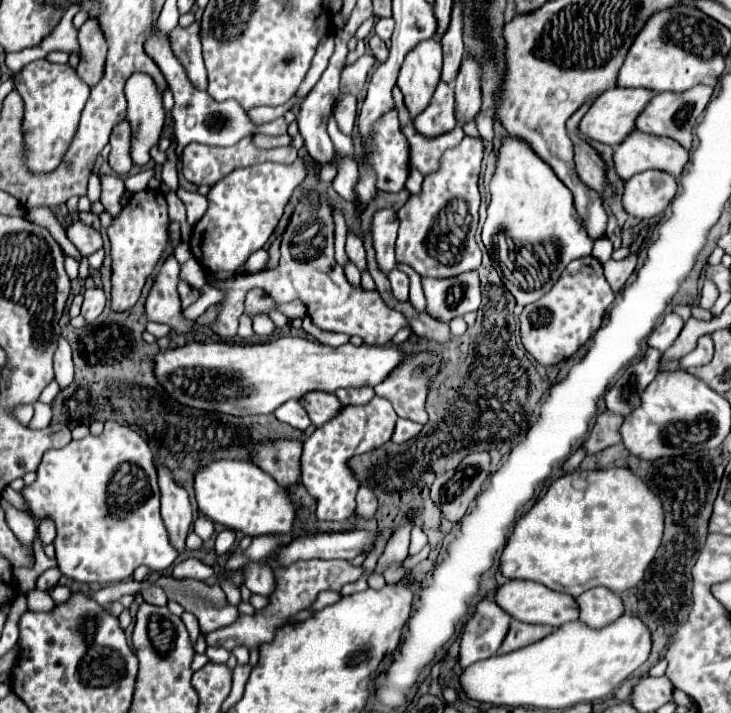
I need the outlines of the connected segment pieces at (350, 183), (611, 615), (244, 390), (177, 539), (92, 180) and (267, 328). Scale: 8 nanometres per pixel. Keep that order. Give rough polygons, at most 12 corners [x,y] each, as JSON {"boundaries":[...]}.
{"boundaries":[[[340,159],[334,189],[354,203],[358,165],[354,159]],[[606,587],[578,599],[580,621],[606,627],[624,615],[624,601]],[[282,335],[156,355],[182,405],[274,413],[380,385],[410,353]],[[158,465],[162,519],[184,551],[192,503],[170,469]],[[89,175],[86,196],[92,203],[100,201],[100,177]],[[266,315],[254,317],[252,327],[256,335],[274,333],[274,323]]]}

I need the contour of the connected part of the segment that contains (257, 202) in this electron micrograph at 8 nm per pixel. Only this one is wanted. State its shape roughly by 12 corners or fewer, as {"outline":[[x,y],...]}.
{"outline":[[308,167],[236,169],[208,193],[192,253],[236,273],[264,247]]}

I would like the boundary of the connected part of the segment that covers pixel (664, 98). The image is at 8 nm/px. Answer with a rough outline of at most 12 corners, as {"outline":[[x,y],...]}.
{"outline":[[704,85],[658,93],[636,127],[690,149],[694,119],[712,97]]}

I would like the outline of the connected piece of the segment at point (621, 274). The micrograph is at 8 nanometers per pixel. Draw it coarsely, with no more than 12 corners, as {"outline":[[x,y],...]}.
{"outline":[[636,255],[610,259],[604,275],[614,291],[624,289],[626,279],[634,271]]}

